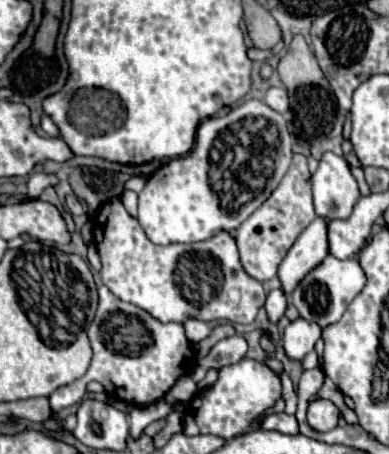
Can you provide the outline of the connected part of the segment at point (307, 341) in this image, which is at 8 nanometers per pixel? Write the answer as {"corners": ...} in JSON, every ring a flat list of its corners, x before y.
{"corners":[[304,318,290,322,282,334,282,346,286,350,286,356,292,360,302,360,320,340,320,332,322,328,316,322,308,322]]}

